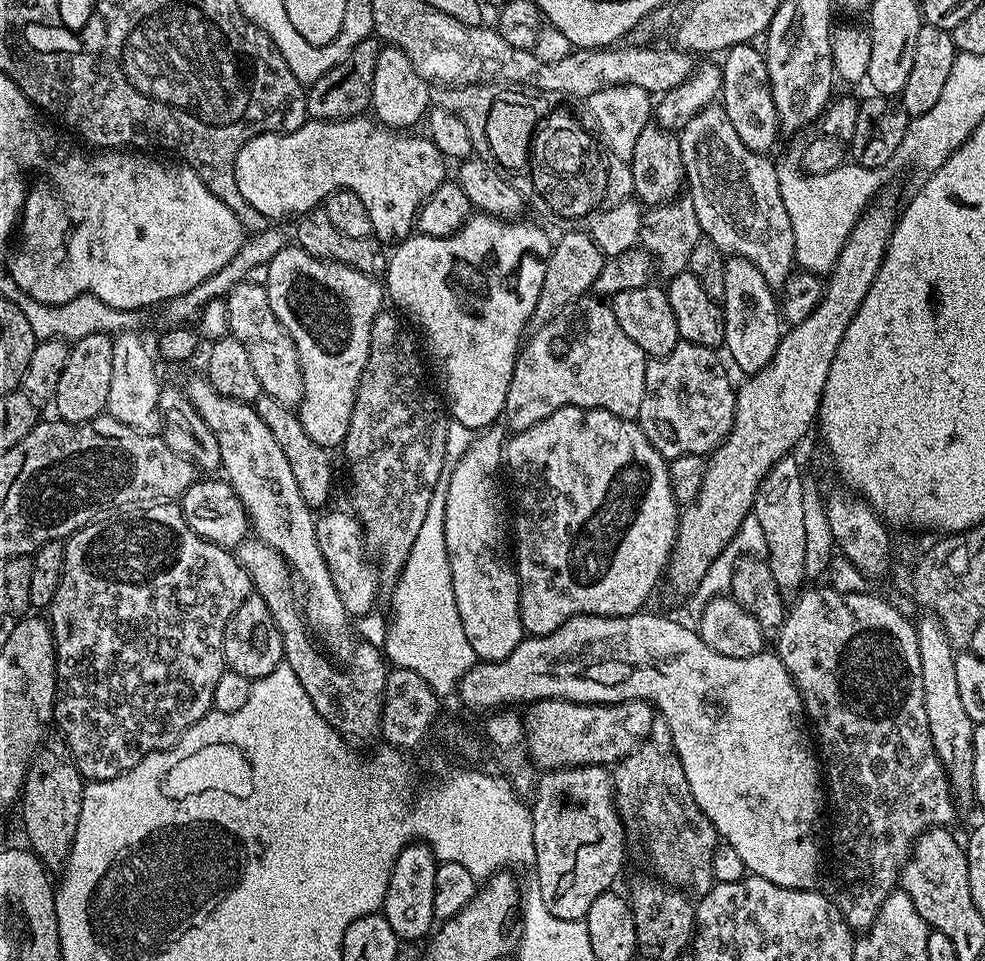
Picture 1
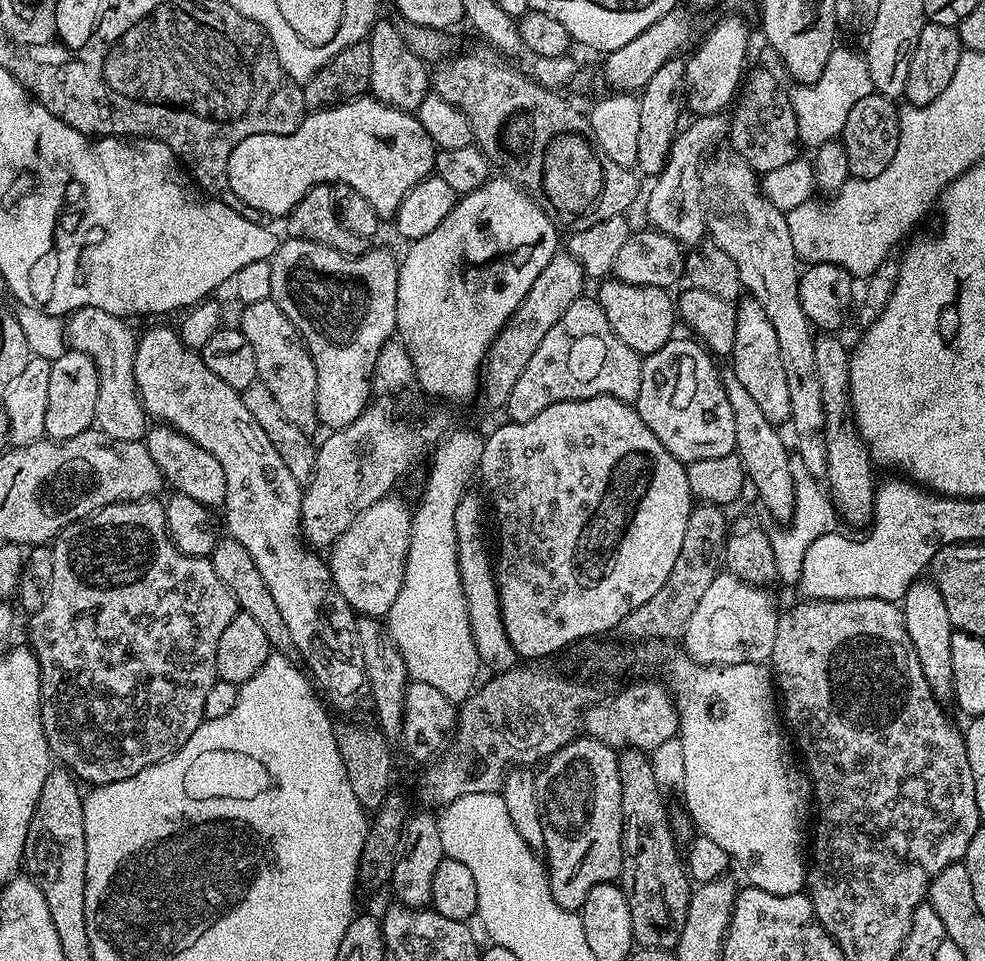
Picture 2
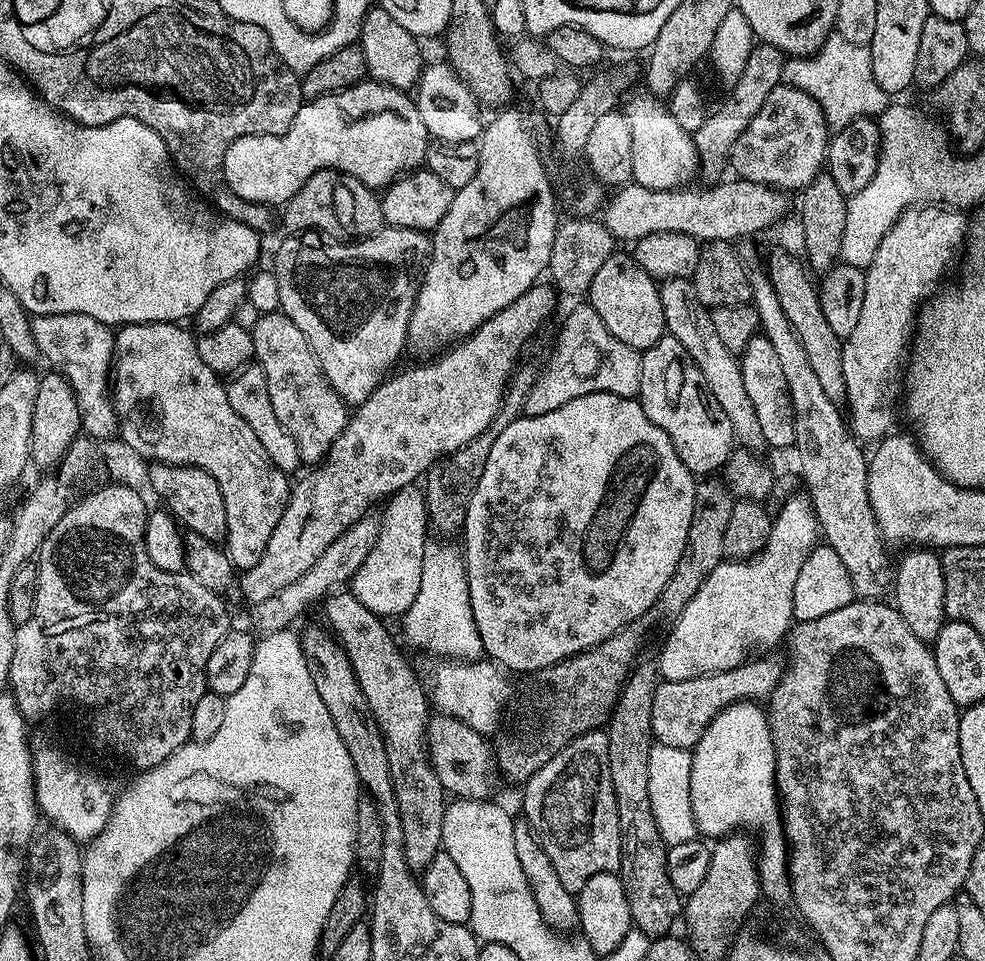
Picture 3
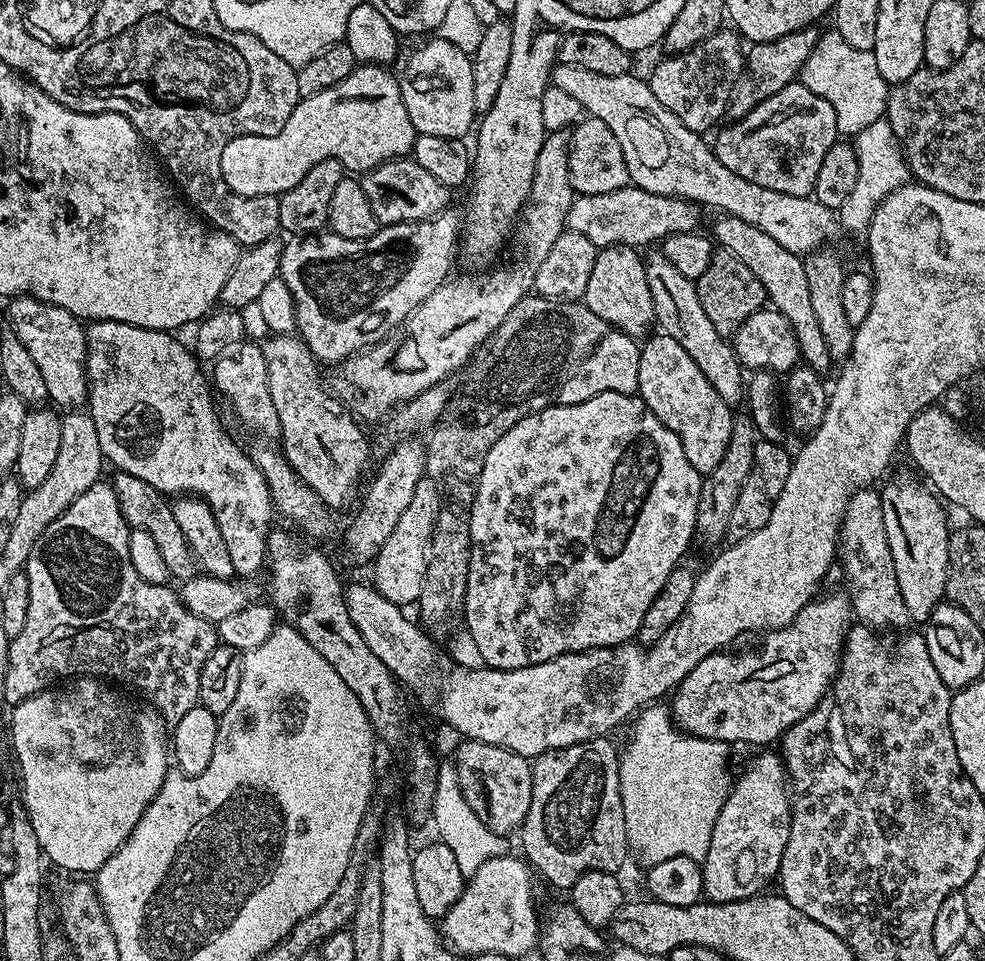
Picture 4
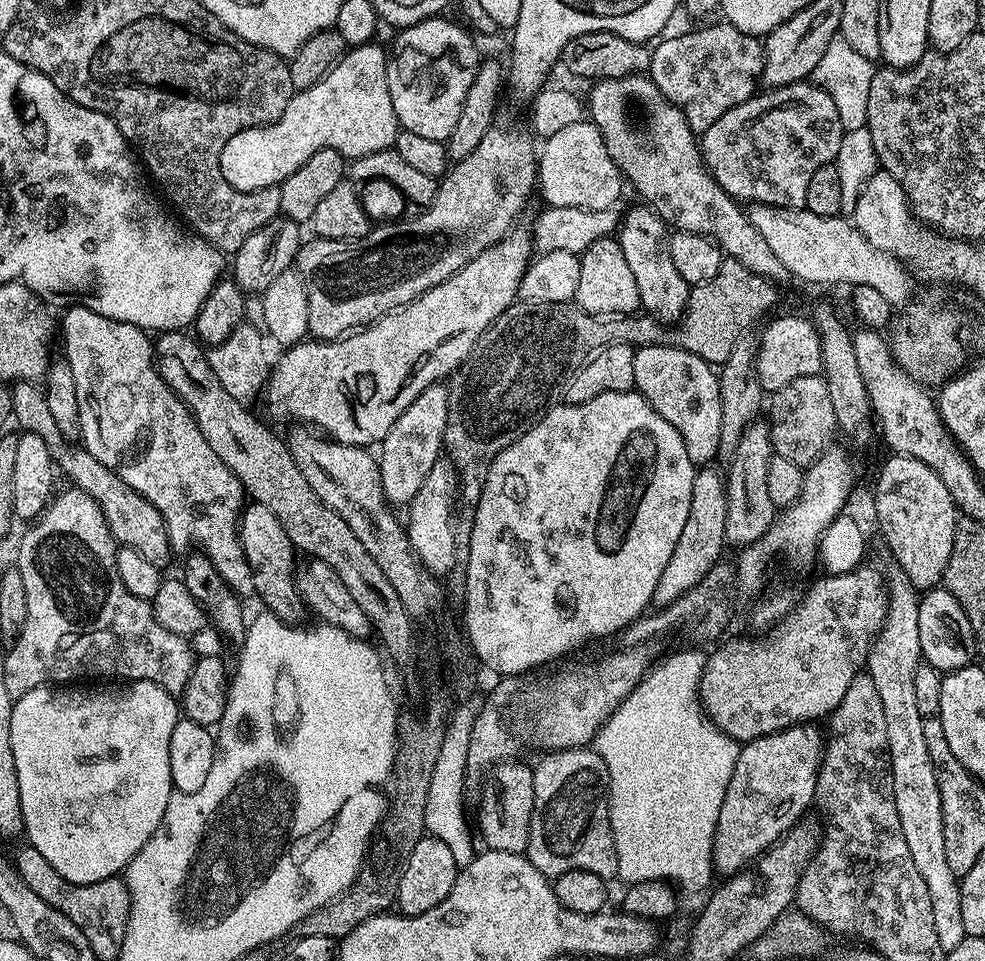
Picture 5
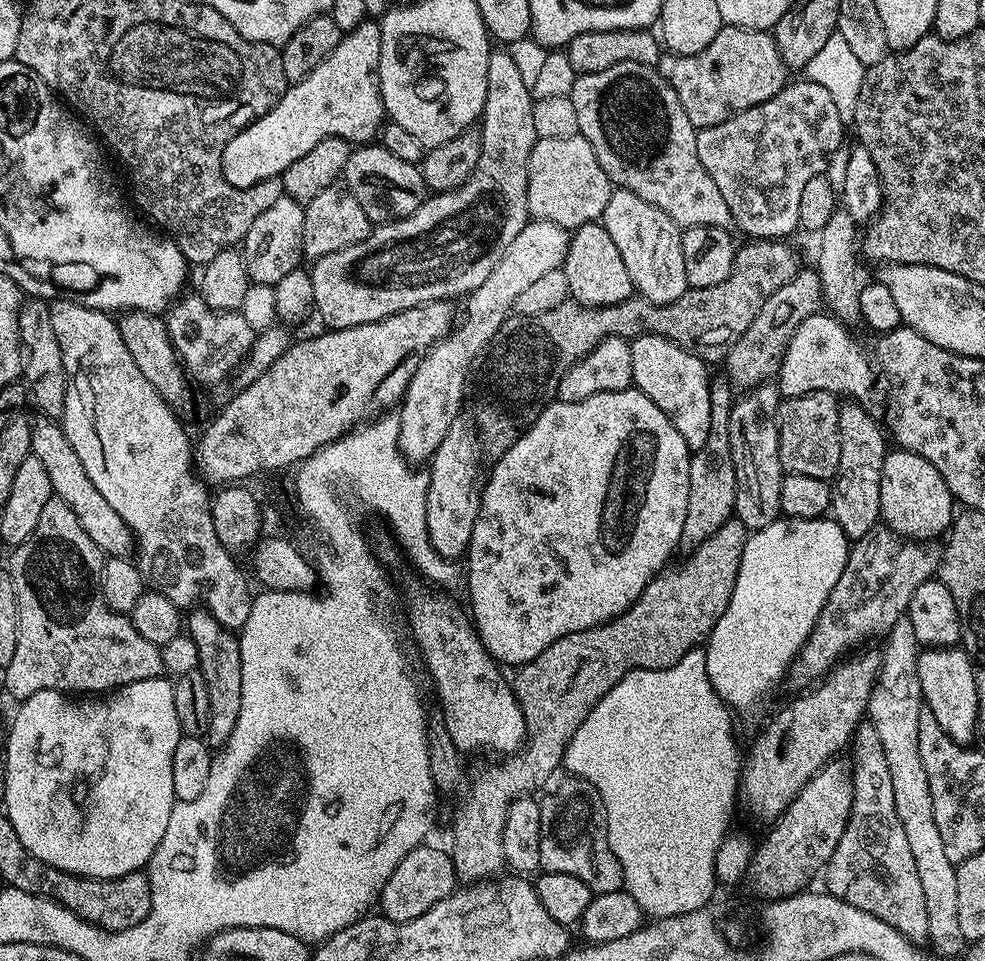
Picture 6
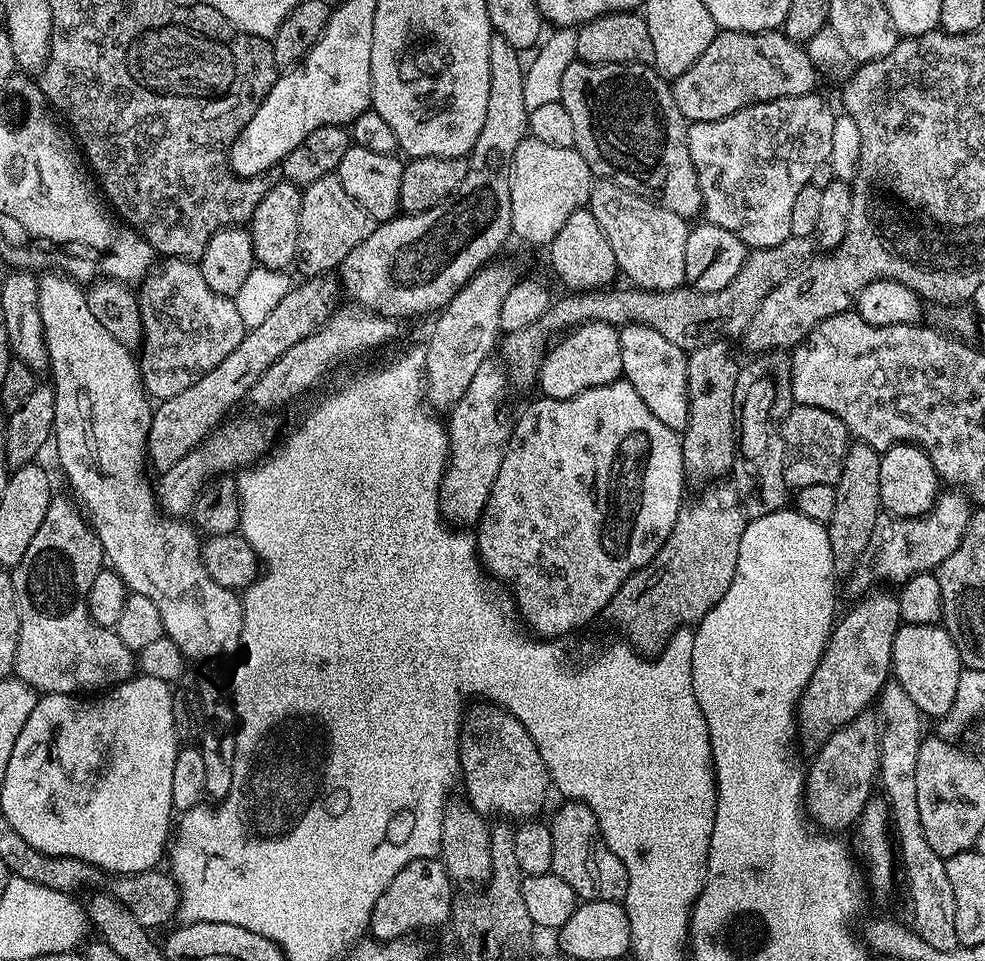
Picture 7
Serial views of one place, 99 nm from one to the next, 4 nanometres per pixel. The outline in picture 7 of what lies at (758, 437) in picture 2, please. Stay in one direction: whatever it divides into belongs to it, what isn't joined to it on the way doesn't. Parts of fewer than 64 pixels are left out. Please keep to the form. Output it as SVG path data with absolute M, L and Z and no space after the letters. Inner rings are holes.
M597 179L586 205L598 218L610 250L614 250L616 267L629 276L631 283L650 292L673 292L684 284L686 274L686 238L690 227L683 216L674 214L622 186L613 180Z

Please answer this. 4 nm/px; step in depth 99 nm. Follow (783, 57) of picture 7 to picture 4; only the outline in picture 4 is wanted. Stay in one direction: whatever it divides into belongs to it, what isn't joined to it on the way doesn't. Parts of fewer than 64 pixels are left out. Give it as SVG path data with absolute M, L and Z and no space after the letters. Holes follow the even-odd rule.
M721 30L710 34L710 38L698 42L698 46L690 50L663 58L665 60L653 66L652 76L647 77L650 90L654 90L654 98L658 98L658 102L662 102L662 106L666 106L666 110L686 126L686 130L708 134L720 119L725 119L732 91L744 73L746 48L740 33Z

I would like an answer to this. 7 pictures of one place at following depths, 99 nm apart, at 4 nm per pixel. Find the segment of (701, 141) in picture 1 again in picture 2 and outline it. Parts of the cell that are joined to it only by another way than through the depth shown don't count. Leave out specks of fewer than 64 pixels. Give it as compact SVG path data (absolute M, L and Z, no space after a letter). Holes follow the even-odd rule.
M725 150L714 156L702 168L704 214L708 217L707 235L715 244L722 246L722 250L726 250L730 258L734 258L734 266L738 266L741 285L753 299L762 302L762 310L766 310L767 316L770 317L770 326L774 326L782 366L786 372L786 386L790 386L790 410L792 411L790 425L792 424L797 438L800 439L796 445L794 444L794 448L795 451L800 452L810 474L817 478L823 477L826 473L826 442L824 441L822 390L818 390L818 370L814 370L814 325L808 321L806 314L802 314L802 302L798 302L801 269L796 268L798 257L794 250L794 242L790 238L787 215L779 212L767 196L762 194L762 184L757 172L738 153Z

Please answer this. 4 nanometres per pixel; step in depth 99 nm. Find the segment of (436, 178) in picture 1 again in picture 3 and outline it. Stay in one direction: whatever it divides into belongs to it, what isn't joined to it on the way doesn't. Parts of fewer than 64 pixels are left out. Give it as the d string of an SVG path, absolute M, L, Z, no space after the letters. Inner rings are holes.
M365 78L353 88L332 92L328 96L320 96L317 100L301 104L286 134L238 138L226 150L224 177L238 198L269 206L282 206L294 198L294 194L298 194L298 186L302 186L310 174L323 168L333 168L338 174L353 176L366 186L383 190L393 180L399 180L401 176L419 169L425 163L429 143L430 137L422 122L422 114L418 114L416 109L415 99L407 91Z

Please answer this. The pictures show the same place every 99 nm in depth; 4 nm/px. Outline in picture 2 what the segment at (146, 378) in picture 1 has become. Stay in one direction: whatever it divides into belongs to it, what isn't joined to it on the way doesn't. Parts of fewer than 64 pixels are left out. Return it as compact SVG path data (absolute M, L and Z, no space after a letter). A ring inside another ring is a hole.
M80 308L71 313L66 320L66 340L75 351L85 352L96 364L100 371L100 393L98 394L98 406L96 407L95 427L99 428L110 438L115 440L143 441L150 427L149 417L144 406L140 402L140 395L136 393L136 379L134 378L134 354L136 353L137 333L132 333L132 328L127 319L115 316L106 310L97 308Z

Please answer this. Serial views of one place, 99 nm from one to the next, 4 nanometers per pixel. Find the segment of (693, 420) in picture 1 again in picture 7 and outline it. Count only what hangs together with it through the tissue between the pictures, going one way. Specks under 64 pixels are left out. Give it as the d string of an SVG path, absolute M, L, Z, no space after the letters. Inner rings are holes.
M626 324L619 329L622 346L623 379L634 390L638 390L638 398L650 406L650 414L662 422L662 426L670 426L677 434L688 427L690 406L688 405L688 383L686 382L686 366L688 357L685 349L674 346L667 338L662 338L658 330L650 330L650 326Z

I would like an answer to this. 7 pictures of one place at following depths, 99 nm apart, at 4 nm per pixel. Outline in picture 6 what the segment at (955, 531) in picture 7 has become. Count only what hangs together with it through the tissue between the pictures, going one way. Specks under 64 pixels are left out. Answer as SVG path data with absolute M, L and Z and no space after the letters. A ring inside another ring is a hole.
M886 526L866 530L866 534L862 534L862 538L858 538L849 547L848 561L842 570L842 578L838 578L834 590L830 590L830 598L826 598L826 606L822 606L822 614L818 614L810 638L802 646L800 655L793 662L790 669L791 679L819 681L849 653L867 645L864 644L867 640L872 640L875 636L887 637L888 631L907 613L914 590L918 590L922 582L933 579L939 573L941 551L939 543L905 540L903 536L898 535L897 532L891 532Z

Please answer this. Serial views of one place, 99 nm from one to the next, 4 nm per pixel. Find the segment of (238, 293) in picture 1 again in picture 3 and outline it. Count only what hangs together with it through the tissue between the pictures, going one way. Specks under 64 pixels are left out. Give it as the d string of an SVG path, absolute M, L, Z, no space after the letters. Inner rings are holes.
M266 312L260 314L257 321L250 327L252 341L254 342L255 363L262 366L262 374L266 374L266 390L270 394L270 402L274 406L274 415L278 417L278 422L290 430L290 438L298 442L298 454L305 465L315 466L327 457L330 446L342 434L342 430L348 425L350 419L349 405L344 403L344 399L330 386L310 342L306 342L306 334L290 322L290 318L283 312Z

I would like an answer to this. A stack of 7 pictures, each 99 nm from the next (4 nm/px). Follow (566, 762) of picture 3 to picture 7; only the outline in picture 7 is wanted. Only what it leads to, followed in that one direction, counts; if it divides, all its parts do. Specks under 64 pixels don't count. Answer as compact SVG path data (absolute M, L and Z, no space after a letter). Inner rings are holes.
M568 800L550 819L554 840L552 875L562 878L566 886L576 891L581 901L619 900L623 901L628 889L628 871L623 862L610 850L594 818L594 810L581 804L579 800Z

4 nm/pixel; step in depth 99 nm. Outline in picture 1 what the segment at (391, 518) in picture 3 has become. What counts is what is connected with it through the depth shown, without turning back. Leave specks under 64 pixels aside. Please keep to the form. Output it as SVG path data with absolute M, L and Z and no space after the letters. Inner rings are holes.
M348 510L327 512L316 521L318 550L322 550L322 558L326 558L326 566L330 570L334 590L338 590L338 598L342 598L349 616L359 618L375 606L376 595L382 591L380 577L364 547L364 532L360 529L360 521Z

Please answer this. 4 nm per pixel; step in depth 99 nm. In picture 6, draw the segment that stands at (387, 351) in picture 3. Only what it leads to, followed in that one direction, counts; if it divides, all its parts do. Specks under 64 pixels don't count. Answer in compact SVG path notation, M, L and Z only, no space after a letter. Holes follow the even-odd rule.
M496 46L488 53L488 65L486 66L486 102L484 103L484 115L478 121L480 137L482 138L482 154L478 154L478 166L474 166L474 170L470 174L470 178L466 178L466 182L462 182L462 186L452 188L448 192L437 192L429 195L422 206L418 206L418 210L412 216L401 216L399 218L389 219L389 224L373 227L372 233L362 242L358 242L354 246L346 246L342 250L334 250L334 254L326 254L322 258L318 258L311 265L310 275L313 282L313 302L315 315L318 314L325 320L329 329L349 328L350 326L362 326L370 322L378 322L387 316L398 314L402 310L410 310L419 304L425 304L431 300L452 300L456 296L463 297L465 294L473 292L478 286L482 286L482 282L486 282L486 278L490 278L490 270L494 270L494 266L498 262L498 258L502 258L502 250L506 250L506 246L510 246L510 242L514 242L514 237L518 235L518 230L522 230L522 226L527 224L530 217L528 215L528 203L526 202L526 186L528 185L528 163L530 162L530 154L534 150L538 139L534 130L534 97L529 81L524 80L524 72L520 69L520 64L511 56L509 49L504 46Z

